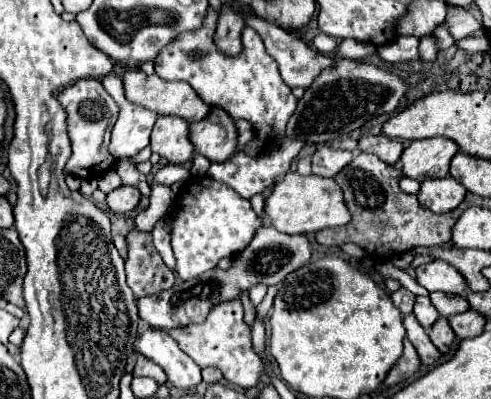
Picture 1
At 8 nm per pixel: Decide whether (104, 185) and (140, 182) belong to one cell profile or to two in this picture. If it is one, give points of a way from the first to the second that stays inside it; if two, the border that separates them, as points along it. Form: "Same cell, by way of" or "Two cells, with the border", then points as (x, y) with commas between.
Two cells, with the border (116, 172), (121, 177), (123, 185)

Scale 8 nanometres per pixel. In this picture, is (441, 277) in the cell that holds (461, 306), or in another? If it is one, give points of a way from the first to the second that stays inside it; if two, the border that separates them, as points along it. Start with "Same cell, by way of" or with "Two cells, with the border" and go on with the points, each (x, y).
Two cells, with the border (430, 293), (439, 291), (444, 292), (445, 294), (464, 295)

